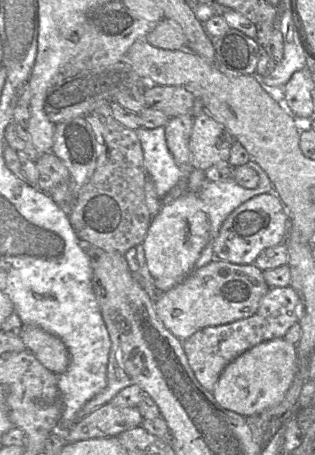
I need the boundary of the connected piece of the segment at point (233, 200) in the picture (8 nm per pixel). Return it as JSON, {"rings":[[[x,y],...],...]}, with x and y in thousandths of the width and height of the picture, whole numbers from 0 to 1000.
{"rings":[[[797,349],[784,363],[819,380],[819,411],[806,415],[771,413],[730,389],[698,400],[651,396],[638,420],[625,426],[629,435],[648,446],[651,466],[667,486],[667,527],[625,571],[619,589],[651,585],[683,569],[679,527],[692,519],[702,495],[733,466],[816,429],[867,422],[854,389],[835,371]]]}

